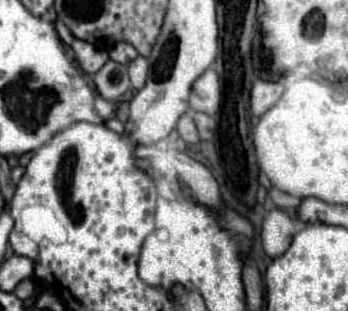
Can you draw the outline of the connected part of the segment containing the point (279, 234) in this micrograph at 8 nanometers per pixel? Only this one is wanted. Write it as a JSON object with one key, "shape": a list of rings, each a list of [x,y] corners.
{"shape":[[[272,209],[264,217],[260,241],[268,257],[280,257],[292,243],[294,235],[296,235],[296,225],[284,211]]]}

